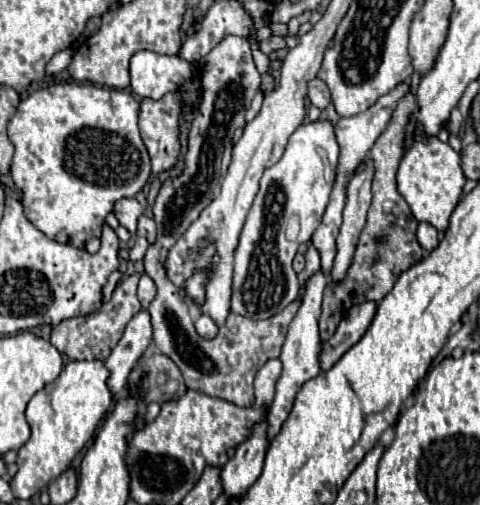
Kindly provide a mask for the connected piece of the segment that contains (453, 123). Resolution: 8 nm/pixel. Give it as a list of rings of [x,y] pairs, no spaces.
[[[454,107],[452,113],[450,113],[450,119],[448,119],[448,125],[446,125],[449,133],[459,135],[462,121],[464,121],[464,117],[462,117],[462,113],[460,113],[460,107]]]

